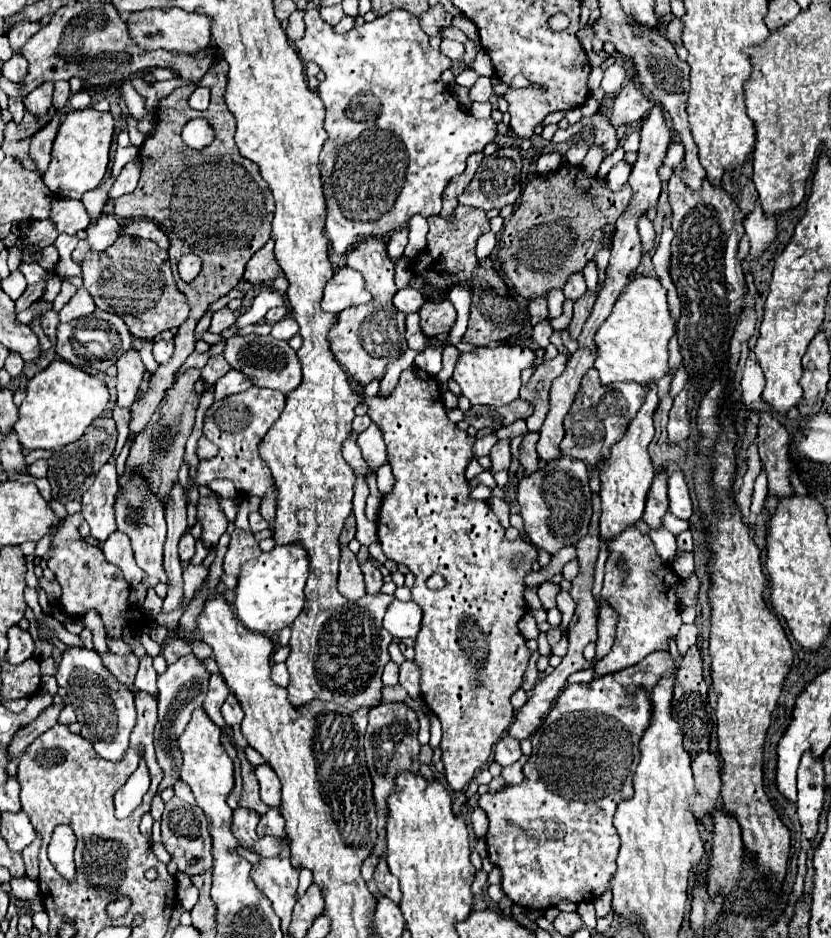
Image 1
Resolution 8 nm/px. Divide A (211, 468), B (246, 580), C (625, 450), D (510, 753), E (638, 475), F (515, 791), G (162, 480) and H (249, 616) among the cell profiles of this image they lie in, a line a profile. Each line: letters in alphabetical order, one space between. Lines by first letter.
A
B H
C E
D
F
G

